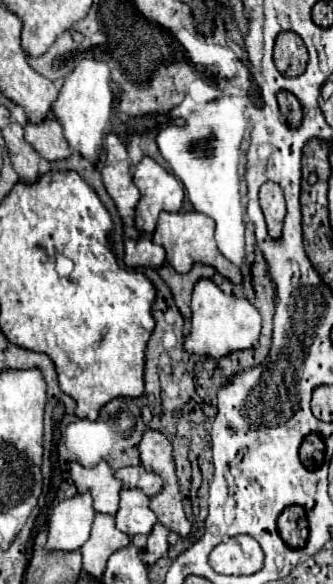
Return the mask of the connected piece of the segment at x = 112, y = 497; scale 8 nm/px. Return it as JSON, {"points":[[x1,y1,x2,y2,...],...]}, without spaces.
{"points":[[100,461,96,467,86,469,80,463,70,463,70,477,78,493,90,491,94,499,94,509,98,513,114,515,118,511,118,493,122,483,114,477,114,471,106,461]]}

